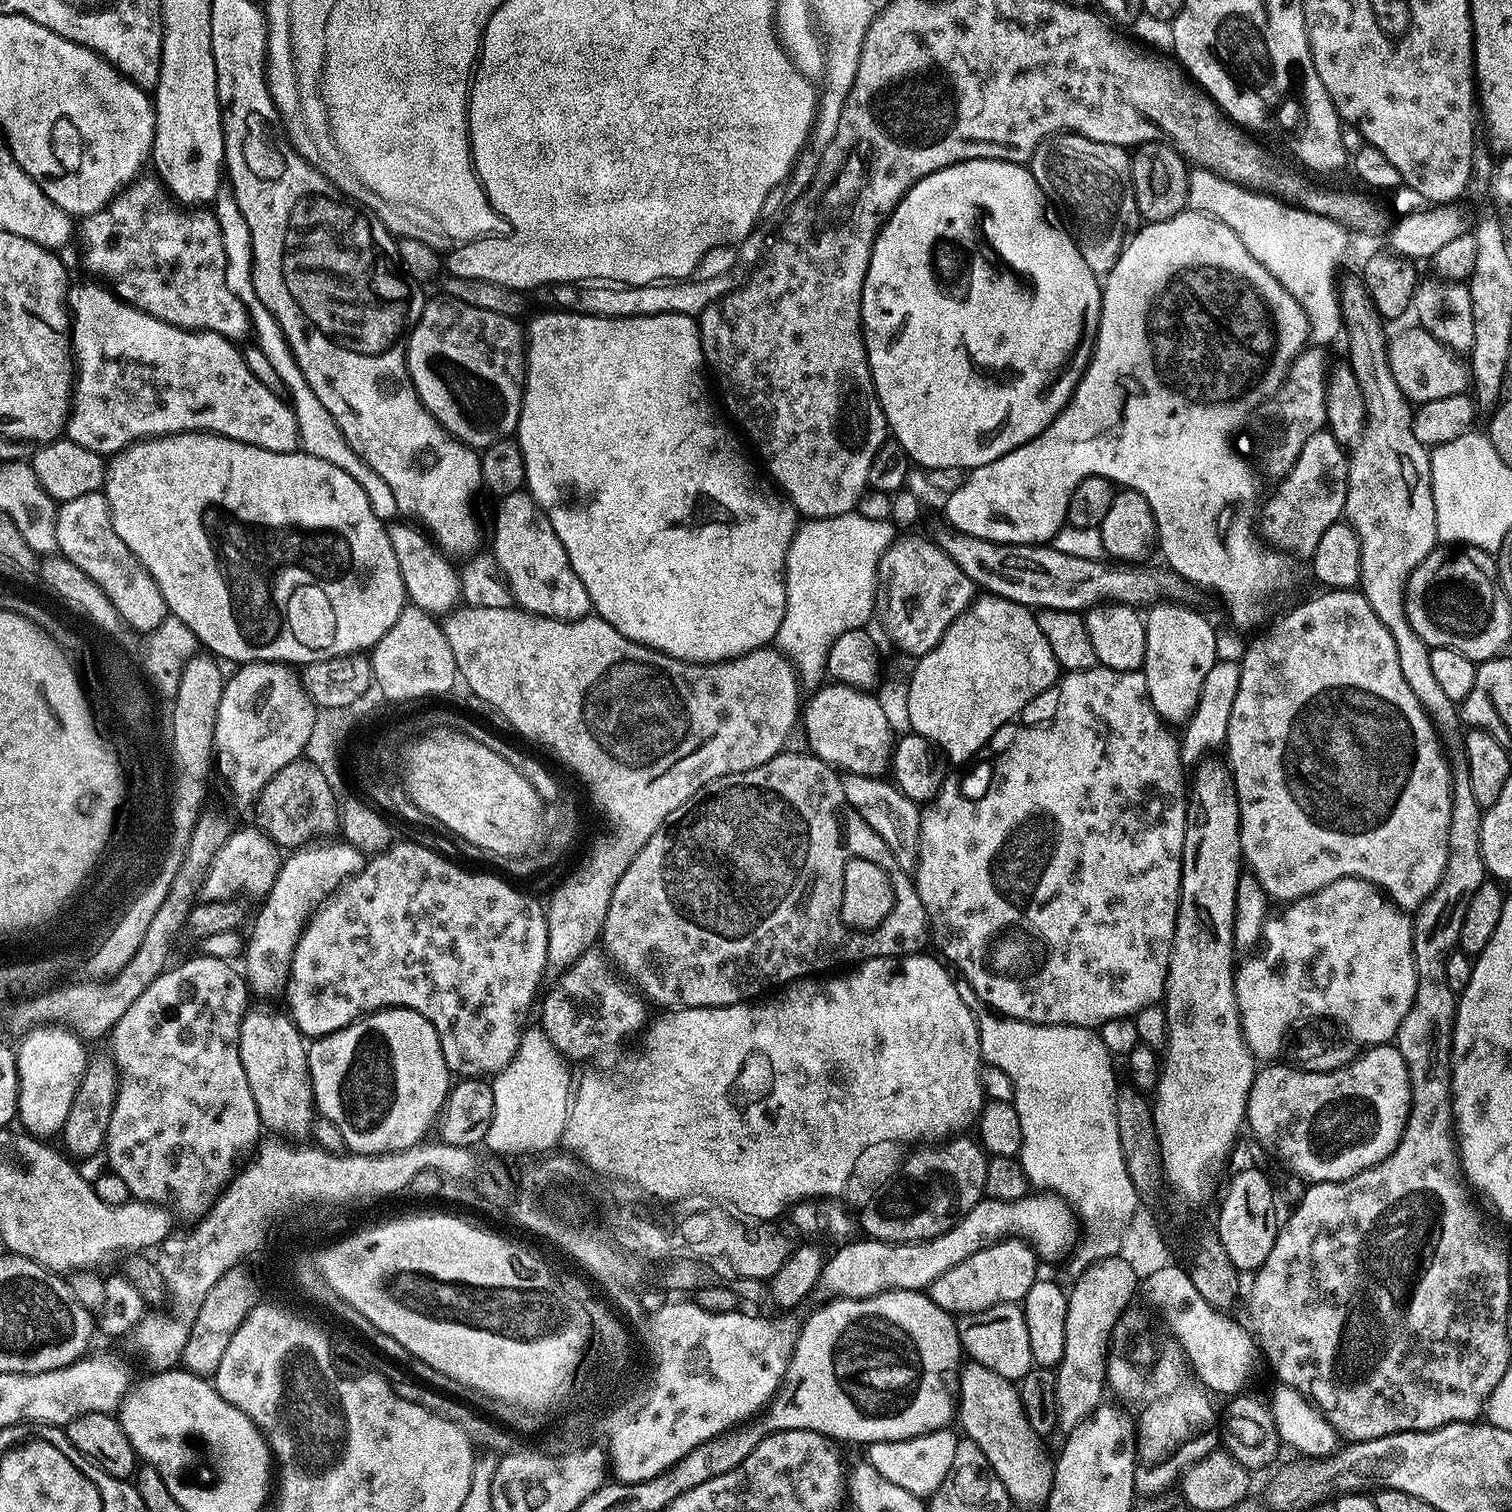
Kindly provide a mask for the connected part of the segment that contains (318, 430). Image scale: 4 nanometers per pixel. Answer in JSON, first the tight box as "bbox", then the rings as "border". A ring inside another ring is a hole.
{"bbox":[287,374,398,522],"border":[[[306,374],[300,375],[300,386],[291,388],[287,394],[294,394],[290,403],[298,422],[302,451],[314,458],[322,458],[326,462],[330,462],[330,466],[338,466],[338,470],[346,470],[346,474],[350,474],[350,478],[354,478],[354,482],[358,482],[358,486],[362,486],[362,490],[366,490],[366,498],[370,498],[370,506],[376,517],[385,522],[395,521],[398,513],[396,499],[390,486],[386,486],[386,482],[382,482],[382,478],[378,478],[378,474],[374,474],[374,470],[370,470],[370,466],[366,466],[363,458],[348,445],[342,430],[338,430],[338,422],[334,422],[330,410],[326,410],[326,406],[322,406],[322,402],[318,402],[314,390],[310,390],[310,382],[306,382]],[[300,390],[306,390],[306,392],[300,392]]]}

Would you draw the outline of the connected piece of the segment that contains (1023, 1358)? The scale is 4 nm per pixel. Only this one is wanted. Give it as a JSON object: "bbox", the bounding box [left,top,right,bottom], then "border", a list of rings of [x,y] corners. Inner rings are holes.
{"bbox":[956,1303,1032,1382],"border":[[[1019,1303],[995,1304],[977,1312],[965,1312],[956,1320],[956,1329],[963,1355],[971,1363],[986,1366],[1002,1378],[1018,1382],[1032,1368],[1030,1333],[1026,1331],[1026,1318]]]}

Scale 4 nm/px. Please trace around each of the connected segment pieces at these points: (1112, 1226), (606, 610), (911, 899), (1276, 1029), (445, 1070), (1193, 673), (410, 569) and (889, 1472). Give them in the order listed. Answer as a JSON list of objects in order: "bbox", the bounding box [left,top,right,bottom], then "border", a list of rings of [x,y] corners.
[{"bbox":[1008,1024,1138,1266],"border":[[[1033,1024],[1028,1028],[1028,1064],[1008,1068],[1010,1082],[1014,1082],[1012,1103],[1018,1110],[1022,1125],[1022,1146],[1018,1157],[1029,1185],[1044,1194],[1059,1196],[1084,1223],[1084,1237],[1079,1237],[1080,1249],[1076,1260],[1088,1266],[1104,1256],[1114,1256],[1120,1251],[1123,1230],[1130,1222],[1138,1205],[1138,1191],[1127,1173],[1126,1158],[1118,1138],[1118,1121],[1115,1118],[1115,1100],[1118,1081],[1106,1046],[1091,1028],[1065,1024]]]},{"bbox":[514,311,798,664],"border":[[[551,311],[538,313],[526,324],[524,397],[514,439],[520,445],[526,466],[526,491],[536,500],[536,505],[548,513],[550,526],[554,526],[554,534],[558,534],[558,542],[562,542],[574,574],[582,578],[582,586],[586,586],[586,594],[590,594],[595,615],[610,622],[618,634],[670,658],[689,660],[691,664],[717,664],[719,660],[732,660],[735,656],[771,645],[786,610],[784,567],[788,547],[798,527],[798,513],[792,503],[765,479],[761,469],[752,465],[739,438],[716,413],[708,397],[708,384],[704,381],[706,361],[700,345],[697,317],[668,313],[621,318]]]},{"bbox":[602,750,930,1008],"border":[[[785,750],[780,755],[770,758],[770,762],[762,762],[762,766],[754,766],[754,770],[746,770],[738,774],[723,776],[712,780],[698,794],[694,794],[674,814],[670,814],[650,834],[650,842],[638,850],[634,862],[618,878],[618,886],[610,894],[610,906],[606,910],[606,918],[602,929],[602,942],[625,973],[632,972],[634,979],[640,983],[639,989],[651,998],[665,1004],[664,1008],[721,1008],[731,1004],[743,1004],[749,998],[759,997],[767,993],[772,983],[776,986],[791,985],[794,980],[802,980],[813,974],[828,974],[839,964],[855,966],[866,960],[883,956],[915,956],[925,951],[930,944],[930,927],[928,914],[922,906],[922,898],[918,894],[913,877],[898,866],[894,854],[890,854],[890,846],[882,842],[874,830],[854,810],[854,806],[846,798],[844,781],[841,773],[832,765],[822,762],[817,756],[807,751],[791,752]]]},{"bbox":[1235,876,1416,1061],"border":[[[1357,876],[1330,882],[1314,894],[1291,901],[1285,908],[1288,909],[1281,916],[1273,915],[1266,920],[1259,951],[1242,968],[1235,969],[1240,1025],[1257,1061],[1275,1061],[1285,1047],[1288,1027],[1303,1016],[1320,1016],[1316,1018],[1339,1026],[1342,1032],[1344,1027],[1343,1035],[1360,1046],[1395,1041],[1398,1026],[1402,1026],[1402,1018],[1406,1018],[1416,993],[1413,917],[1396,907],[1380,889]]]},{"bbox":[308,1008,450,1156],"border":[[[409,1008],[369,1012],[342,1030],[313,1039],[308,1044],[308,1069],[315,1111],[330,1118],[346,1138],[348,1148],[361,1156],[400,1152],[421,1143],[428,1128],[430,1132],[435,1125],[450,1087],[450,1069],[434,1026]]]},{"bbox":[1143,602,1217,726],"border":[[[1157,602],[1147,609],[1146,654],[1143,674],[1150,694],[1150,702],[1160,719],[1178,726],[1192,713],[1202,692],[1206,674],[1217,664],[1217,629],[1200,612],[1187,608],[1184,602]]]},{"bbox":[387,522,462,618],"border":[[[392,522],[387,525],[387,530],[390,546],[394,546],[394,558],[398,558],[398,570],[402,574],[407,599],[435,618],[451,613],[462,600],[457,565],[452,565],[443,556],[445,553],[419,527],[408,522]]]},{"bbox":[866,1427,958,1498],"border":[[[951,1427],[939,1428],[914,1438],[869,1444],[866,1448],[866,1459],[870,1466],[874,1466],[874,1470],[878,1470],[878,1474],[882,1474],[882,1478],[894,1482],[894,1486],[902,1486],[902,1490],[910,1490],[910,1494],[927,1498],[934,1490],[938,1490],[938,1486],[942,1486],[942,1478],[950,1474],[958,1443],[957,1433],[952,1431]]]}]

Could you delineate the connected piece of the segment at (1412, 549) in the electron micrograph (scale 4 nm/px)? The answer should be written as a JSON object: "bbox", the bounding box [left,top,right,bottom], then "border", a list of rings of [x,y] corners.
{"bbox":[1341,286,1458,720],"border":[[[1363,286],[1345,291],[1341,301],[1341,311],[1344,314],[1344,332],[1348,336],[1348,352],[1352,358],[1350,369],[1358,378],[1358,386],[1362,386],[1362,398],[1366,398],[1368,422],[1364,430],[1364,437],[1351,449],[1348,461],[1348,493],[1344,503],[1344,516],[1347,523],[1355,528],[1360,535],[1360,563],[1359,591],[1363,592],[1366,602],[1370,602],[1370,610],[1378,614],[1378,622],[1390,630],[1390,638],[1394,638],[1394,650],[1398,650],[1398,662],[1410,690],[1418,698],[1421,705],[1435,720],[1457,719],[1458,704],[1451,700],[1438,687],[1436,675],[1430,666],[1430,649],[1428,643],[1410,626],[1406,614],[1404,595],[1408,589],[1408,579],[1414,569],[1432,553],[1437,547],[1434,494],[1431,490],[1431,458],[1429,449],[1418,438],[1414,438],[1412,429],[1413,405],[1392,373],[1388,364],[1388,346],[1384,336],[1385,321],[1378,314],[1374,302],[1370,298],[1368,289]]]}

